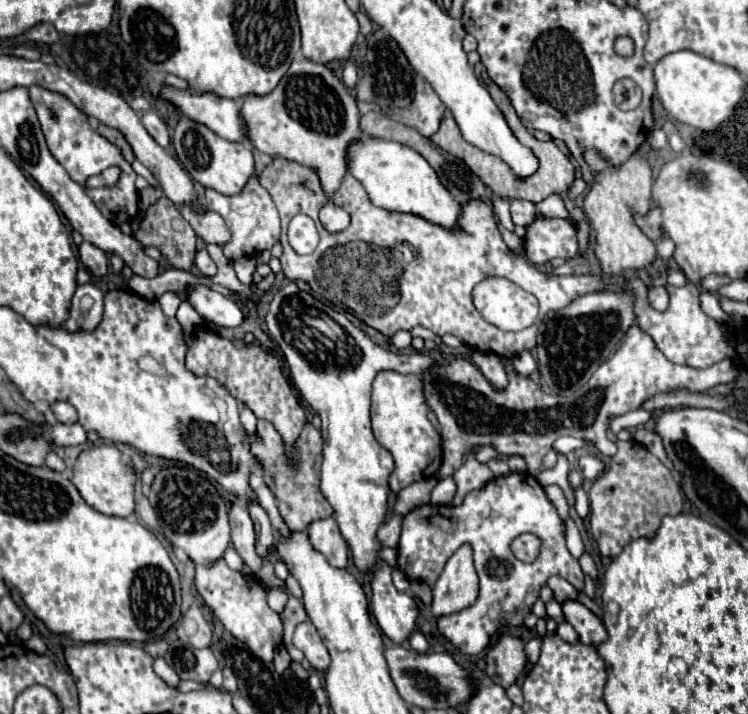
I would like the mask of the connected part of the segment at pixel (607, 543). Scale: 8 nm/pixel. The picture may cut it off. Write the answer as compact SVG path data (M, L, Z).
M618 441L616 445L618 445L618 453L610 457L606 471L590 487L590 529L592 529L592 537L600 547L600 553L606 557L620 555L624 545L638 537L654 537L662 517L678 515L684 505L684 497L680 495L682 493L680 485L676 483L670 469L660 459L656 459L636 441Z

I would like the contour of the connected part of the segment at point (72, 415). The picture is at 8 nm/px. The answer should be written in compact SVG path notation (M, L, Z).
M66 401L54 403L54 405L52 405L52 411L54 411L54 415L56 415L56 419L58 419L60 423L70 425L70 423L76 423L76 421L78 421L78 415L76 415L74 407L70 407L70 403L66 403Z

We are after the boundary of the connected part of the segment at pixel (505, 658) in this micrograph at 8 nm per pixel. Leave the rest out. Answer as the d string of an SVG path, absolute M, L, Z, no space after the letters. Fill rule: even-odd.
M504 635L488 653L486 657L486 675L494 679L500 687L508 689L516 683L516 679L522 675L526 665L526 653L524 643L518 637Z

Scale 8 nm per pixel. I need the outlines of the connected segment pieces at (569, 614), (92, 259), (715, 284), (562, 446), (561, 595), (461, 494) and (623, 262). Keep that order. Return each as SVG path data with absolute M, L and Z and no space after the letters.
M566 601L562 605L562 609L566 615L566 621L576 629L580 643L598 647L602 641L608 639L608 633L604 629L604 625L600 623L600 619L590 609L586 609L582 603Z
M84 241L80 245L80 259L90 269L92 275L96 275L96 277L106 275L106 271L108 271L108 259L106 259L106 253L102 249L98 249L92 243Z
M708 275L706 279L702 279L702 289L706 289L706 291L712 291L712 293L716 293L716 289L720 287L720 285L727 285L731 282L731 279L727 276L720 275Z
M558 437L556 439L556 443L554 443L554 449L558 451L558 453L570 453L570 451L576 451L578 447L584 447L584 445L588 445L586 441L582 441L582 439L574 439L574 437Z
M550 577L548 579L548 587L554 591L554 599L562 605L566 599L576 599L578 591L562 577Z
M468 453L468 455L466 455L466 461L462 463L462 467L454 473L454 481L456 481L458 489L456 489L456 495L454 495L454 499L452 499L450 505L462 503L462 499L464 499L470 491L482 489L482 487L484 487L488 481L492 481L492 479L494 479L494 475L492 475L492 471L488 469L488 465L486 465L486 463L480 463L474 453Z
M646 141L630 159L620 165L612 165L598 151L586 149L584 161L588 163L594 183L584 199L586 217L596 231L594 235L594 253L602 263L604 273L618 275L626 269L640 269L654 261L656 247L654 243L640 231L634 223L632 213L646 213L650 207L650 191L652 191L652 171L644 153L650 151L650 143Z

